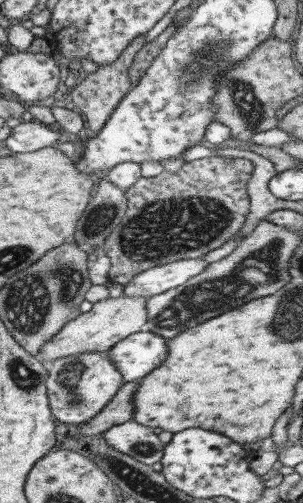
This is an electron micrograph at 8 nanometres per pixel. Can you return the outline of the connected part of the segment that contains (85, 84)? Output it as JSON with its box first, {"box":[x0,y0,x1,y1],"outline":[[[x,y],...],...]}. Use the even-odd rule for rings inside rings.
{"box":[70,35,146,133],"outline":[[[146,35],[137,37],[129,47],[125,48],[125,51],[121,53],[121,57],[117,61],[113,61],[113,64],[109,63],[109,65],[98,67],[99,69],[95,73],[91,73],[79,85],[70,89],[73,105],[77,106],[79,113],[85,113],[88,121],[87,125],[95,133],[105,125],[109,116],[116,110],[117,105],[131,91],[133,84],[129,77],[129,67],[131,67],[131,63],[133,63],[137,53],[144,47],[145,37]]]}

